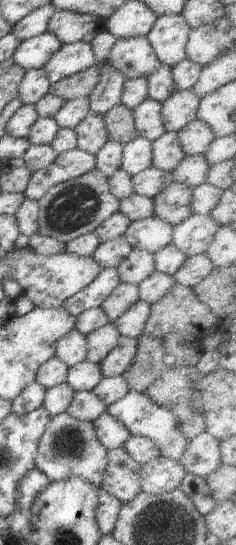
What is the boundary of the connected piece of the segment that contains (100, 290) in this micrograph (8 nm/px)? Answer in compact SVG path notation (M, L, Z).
M117 268L104 269L92 284L88 284L86 288L68 298L63 306L66 308L66 312L73 317L77 317L85 310L100 308L120 283L120 275Z

